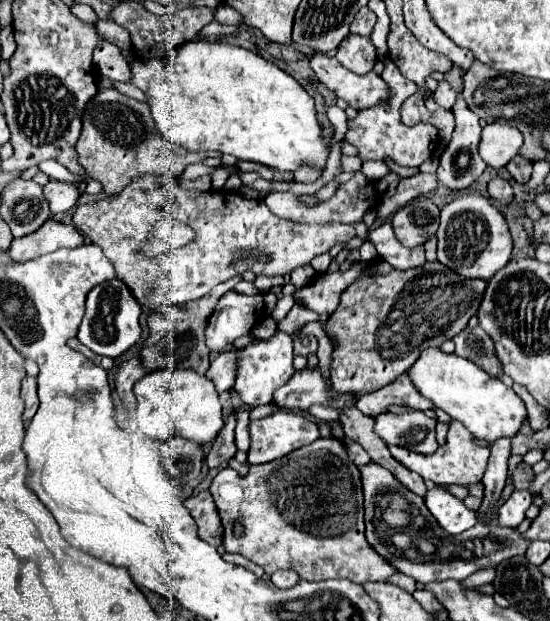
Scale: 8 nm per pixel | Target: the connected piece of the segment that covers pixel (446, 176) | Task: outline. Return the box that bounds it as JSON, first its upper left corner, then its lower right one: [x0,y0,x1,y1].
[438,100,486,190]

